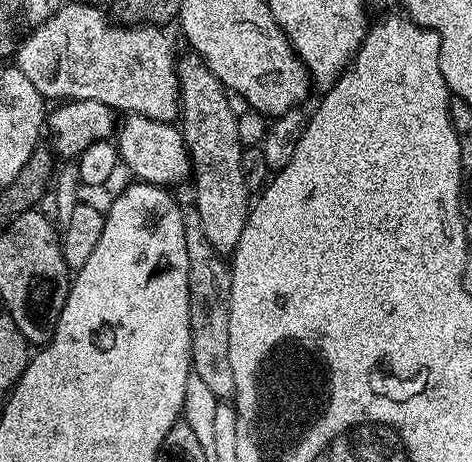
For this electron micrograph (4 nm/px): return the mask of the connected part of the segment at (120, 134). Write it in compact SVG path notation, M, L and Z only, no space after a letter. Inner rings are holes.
M136 113L126 114L124 119L124 122L120 122L115 135L118 158L127 165L130 174L136 180L154 183L157 186L170 186L183 180L186 182L190 178L192 163L178 126L155 121Z

